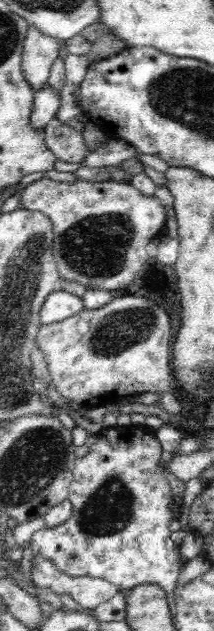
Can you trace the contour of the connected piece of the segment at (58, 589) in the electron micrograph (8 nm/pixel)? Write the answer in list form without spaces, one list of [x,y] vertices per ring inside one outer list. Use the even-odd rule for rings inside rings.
[[[39,551],[31,560],[31,578],[34,586],[51,590],[59,598],[68,595],[84,609],[94,611],[99,604],[113,598],[118,587],[103,578],[92,576],[73,576],[60,570],[55,562],[42,556]]]

